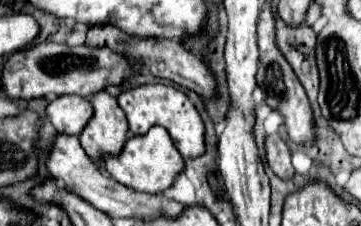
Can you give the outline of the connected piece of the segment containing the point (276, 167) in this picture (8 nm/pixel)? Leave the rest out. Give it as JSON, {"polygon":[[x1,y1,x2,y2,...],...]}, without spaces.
{"polygon":[[277,134,267,136,265,146,267,146,267,164,275,172,275,176,279,176,281,180,291,180,295,174,291,166,291,152,287,144,281,140,281,136]]}

